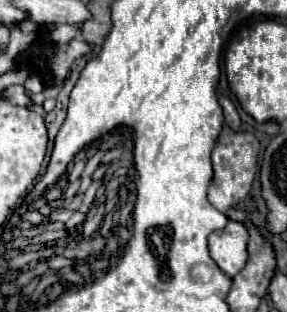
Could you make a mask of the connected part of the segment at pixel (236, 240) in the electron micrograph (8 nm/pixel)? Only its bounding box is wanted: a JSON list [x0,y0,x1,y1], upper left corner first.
[208,220,248,278]

